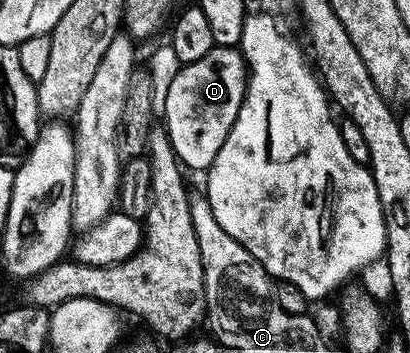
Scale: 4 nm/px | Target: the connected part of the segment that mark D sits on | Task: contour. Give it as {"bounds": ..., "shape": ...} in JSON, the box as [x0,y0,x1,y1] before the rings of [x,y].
{"bounds":[162,46,248,169],"shape":[[[214,46],[206,57],[183,64],[179,70],[169,81],[168,92],[162,95],[163,122],[181,164],[188,169],[207,169],[211,167],[214,157],[218,157],[218,149],[222,149],[222,141],[226,141],[238,117],[238,109],[242,109],[248,88],[248,68],[237,48]]]}

